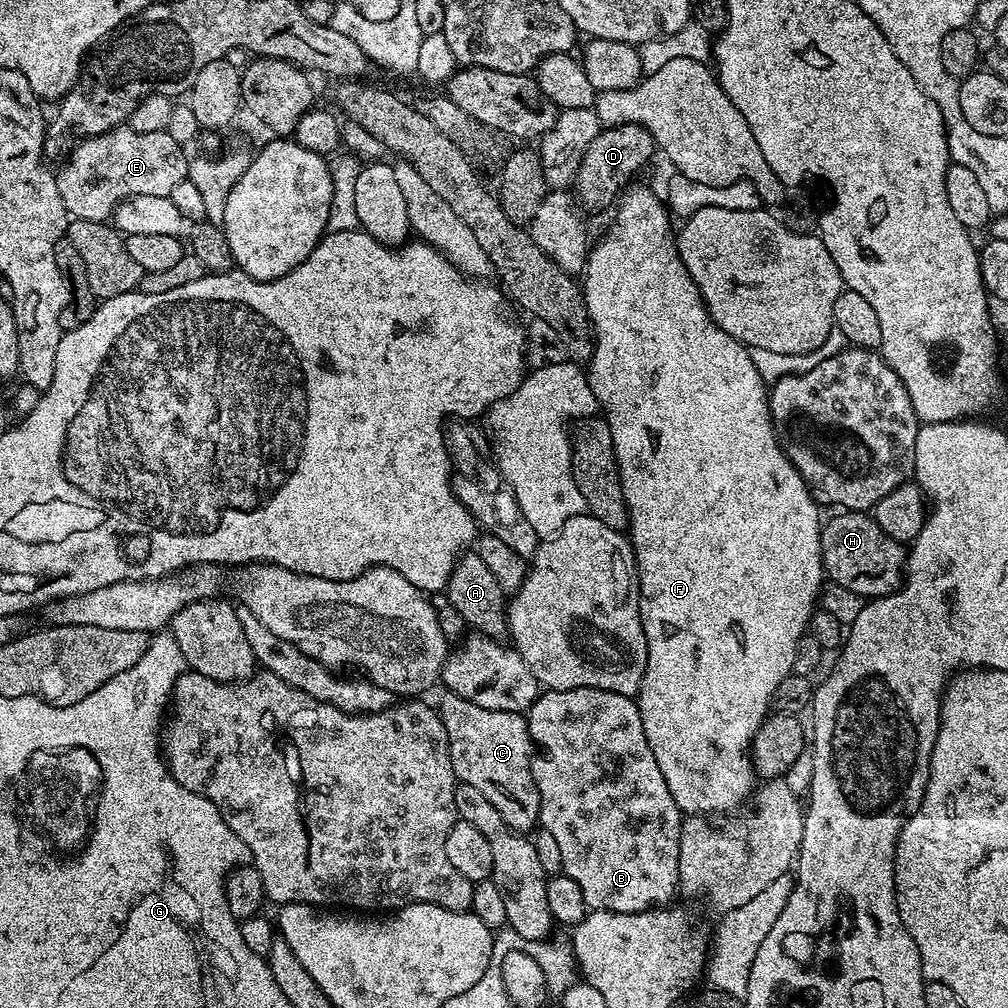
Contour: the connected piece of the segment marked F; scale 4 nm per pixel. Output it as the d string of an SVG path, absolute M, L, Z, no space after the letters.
M632 182L621 191L618 197L618 207L615 209L616 221L612 224L612 229L601 238L600 241L591 245L588 254L588 263L582 271L582 291L586 310L592 319L592 330L594 333L594 343L592 345L592 358L587 361L588 376L586 372L586 388L592 391L594 399L600 403L599 411L610 426L610 438L614 438L614 454L616 455L616 464L620 467L620 481L622 482L622 494L628 507L628 526L627 535L630 537L630 552L636 557L635 575L638 577L638 591L640 594L640 617L642 618L642 630L646 634L646 646L648 647L648 661L646 670L642 674L640 691L635 697L637 706L640 708L640 717L642 718L642 730L646 730L646 742L650 742L650 750L654 750L654 758L658 758L658 770L662 770L662 778L666 778L666 786L670 786L670 798L680 807L681 813L690 816L711 817L711 812L732 812L735 808L740 808L744 804L744 799L751 797L754 792L754 773L752 771L752 758L749 755L752 747L754 734L762 726L765 716L769 715L773 707L772 695L778 686L787 676L793 675L792 667L794 666L794 650L798 650L798 642L808 632L808 620L812 617L813 612L818 607L818 597L822 592L822 585L826 580L824 570L824 559L822 558L822 542L820 541L820 530L822 519L820 520L821 505L816 503L812 497L812 491L808 489L807 482L802 478L802 474L788 456L785 445L778 435L778 429L772 423L772 411L768 405L769 385L765 383L758 370L751 361L749 349L730 338L726 330L722 330L714 321L712 315L708 312L708 307L704 305L702 294L698 290L696 283L690 278L686 266L682 262L680 252L676 249L676 236L674 235L674 224L672 228L673 217L670 215L670 209L663 199L660 200L644 184Z

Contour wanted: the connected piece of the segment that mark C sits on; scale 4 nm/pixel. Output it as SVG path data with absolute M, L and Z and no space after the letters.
M445 691L443 695L438 711L442 726L446 726L450 762L457 781L476 787L497 808L498 814L502 814L514 832L531 833L540 822L540 799L538 786L534 786L534 745L528 733L527 719L518 712L474 706L474 702L466 702L466 698L453 692Z

